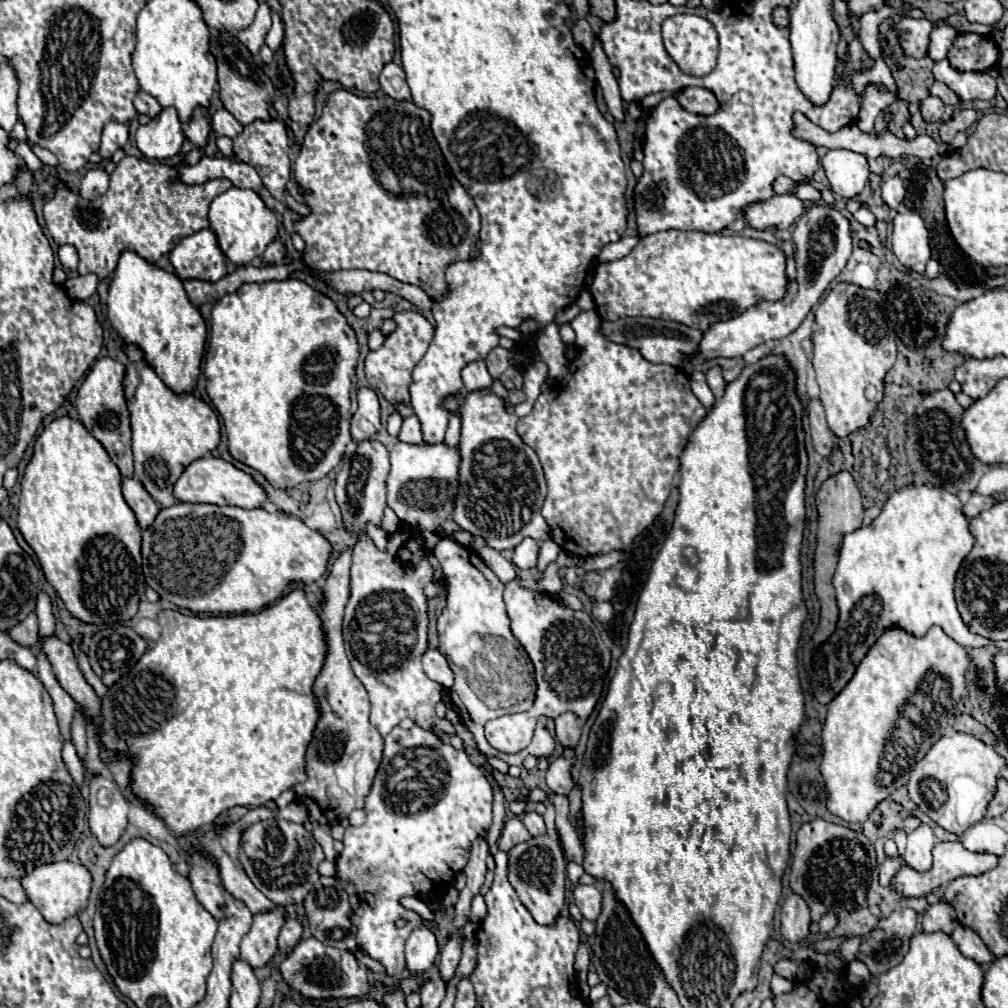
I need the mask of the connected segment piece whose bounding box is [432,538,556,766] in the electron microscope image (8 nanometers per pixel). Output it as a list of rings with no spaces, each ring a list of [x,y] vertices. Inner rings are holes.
[[[442,538],[440,544],[432,550],[436,560],[440,562],[442,574],[444,574],[444,586],[446,586],[446,606],[442,614],[438,616],[438,650],[446,656],[456,680],[450,690],[454,704],[460,710],[462,722],[468,726],[468,730],[474,734],[478,748],[488,756],[498,756],[506,760],[508,764],[522,766],[524,758],[528,754],[540,758],[550,756],[554,752],[556,740],[548,730],[548,718],[540,716],[534,738],[518,754],[504,754],[498,752],[488,744],[484,738],[484,724],[492,718],[498,718],[502,714],[516,714],[526,712],[532,706],[532,700],[536,696],[536,680],[534,680],[534,666],[520,646],[520,642],[510,632],[510,620],[506,616],[506,606],[502,600],[504,584],[500,584],[498,576],[490,572],[490,576],[484,574],[488,566],[482,562],[482,558],[458,544],[452,538]]]

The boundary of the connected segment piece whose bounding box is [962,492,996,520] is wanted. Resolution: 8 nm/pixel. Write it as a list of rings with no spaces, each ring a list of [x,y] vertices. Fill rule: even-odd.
[[[972,494],[970,496],[970,500],[962,506],[962,512],[964,512],[964,516],[968,518],[968,520],[972,520],[974,516],[978,516],[982,510],[988,510],[988,508],[992,508],[996,504],[996,500],[992,498],[992,496],[982,496],[982,494]]]

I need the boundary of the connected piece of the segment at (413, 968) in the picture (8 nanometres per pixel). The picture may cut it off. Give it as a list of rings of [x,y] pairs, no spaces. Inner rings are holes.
[[[428,926],[414,930],[406,940],[404,954],[406,954],[406,968],[410,972],[416,972],[416,974],[426,972],[438,956],[438,944],[432,930]]]

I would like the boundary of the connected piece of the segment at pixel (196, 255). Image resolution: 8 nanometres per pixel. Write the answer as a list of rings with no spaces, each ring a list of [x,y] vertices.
[[[200,230],[194,232],[192,236],[182,238],[174,250],[170,252],[170,264],[174,266],[174,272],[180,280],[190,280],[190,278],[198,278],[198,280],[220,280],[226,274],[226,258],[220,252],[218,240],[214,236],[214,232],[210,230]]]

